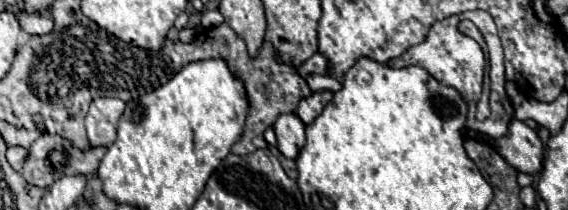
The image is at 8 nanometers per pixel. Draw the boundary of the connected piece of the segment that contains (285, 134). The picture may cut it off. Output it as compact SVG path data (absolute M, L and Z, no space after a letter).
M283 114L273 124L277 136L277 148L285 158L295 160L305 144L305 124L295 114Z

